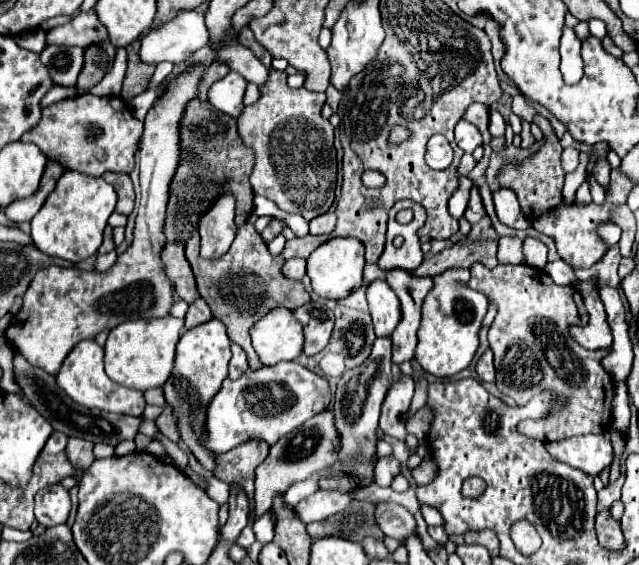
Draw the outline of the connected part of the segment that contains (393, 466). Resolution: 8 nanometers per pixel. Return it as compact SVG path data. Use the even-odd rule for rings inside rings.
M393 456L379 458L379 462L375 466L375 484L389 486L397 474L399 474L399 462Z

